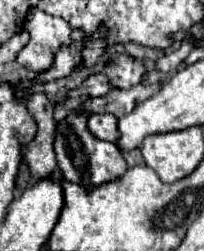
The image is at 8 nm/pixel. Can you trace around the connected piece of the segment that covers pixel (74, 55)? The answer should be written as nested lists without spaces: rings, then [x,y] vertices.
[[[74,30],[72,32],[72,48],[62,48],[58,54],[56,54],[56,64],[48,70],[48,72],[42,72],[38,74],[36,82],[50,82],[50,80],[58,80],[58,78],[64,78],[68,74],[74,72],[74,68],[80,64],[80,48],[82,48],[82,36],[80,36],[80,30]]]

